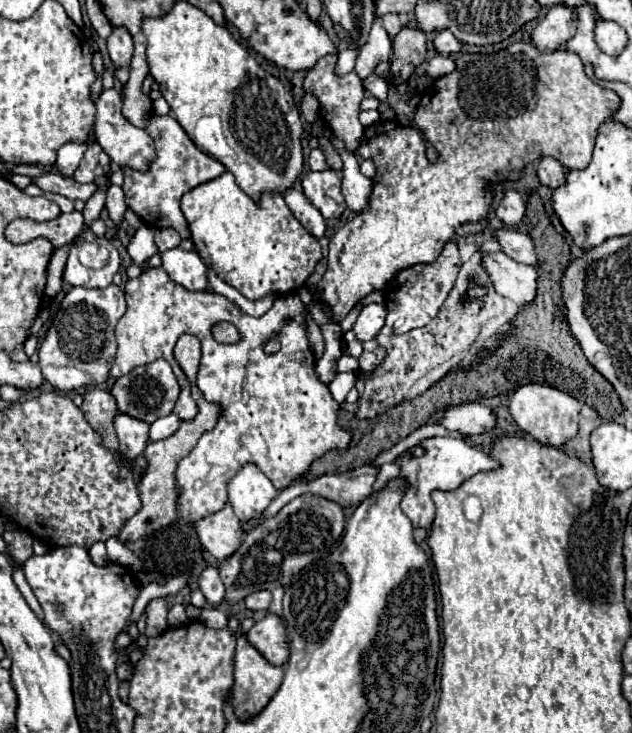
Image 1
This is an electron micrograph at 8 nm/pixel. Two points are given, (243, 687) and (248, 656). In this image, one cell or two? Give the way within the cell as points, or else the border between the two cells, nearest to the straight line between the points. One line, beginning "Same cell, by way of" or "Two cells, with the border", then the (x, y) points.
Same cell, by way of (245, 672)

